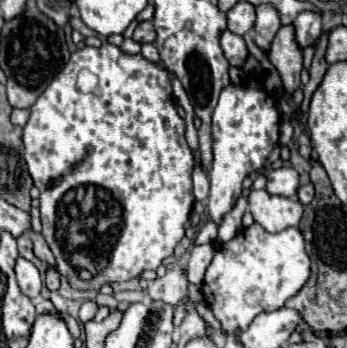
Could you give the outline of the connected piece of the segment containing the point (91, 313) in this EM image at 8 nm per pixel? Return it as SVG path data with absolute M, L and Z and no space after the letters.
M85 301L85 303L81 305L81 311L79 311L79 319L81 319L83 323L87 323L87 321L91 321L91 319L95 317L95 313L97 313L97 309L99 309L99 305L97 305L95 301Z

